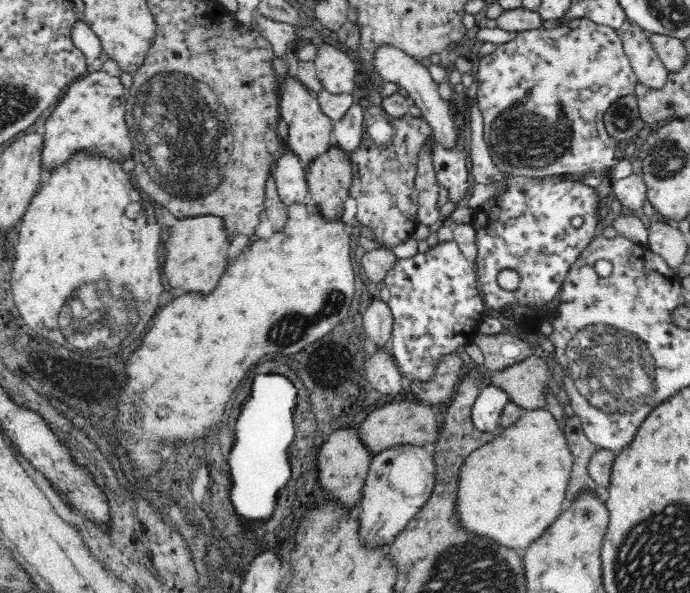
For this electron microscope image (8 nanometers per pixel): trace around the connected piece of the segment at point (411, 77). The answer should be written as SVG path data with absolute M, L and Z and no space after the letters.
M382 44L372 58L374 70L382 77L384 82L392 82L395 85L406 89L408 96L414 101L414 104L421 110L422 117L428 121L433 130L433 138L435 142L446 150L452 150L458 146L460 142L460 131L456 125L456 119L452 115L450 103L446 103L438 92L436 82L430 76L428 67L423 66L420 61L412 58L404 51L393 47L390 44Z

